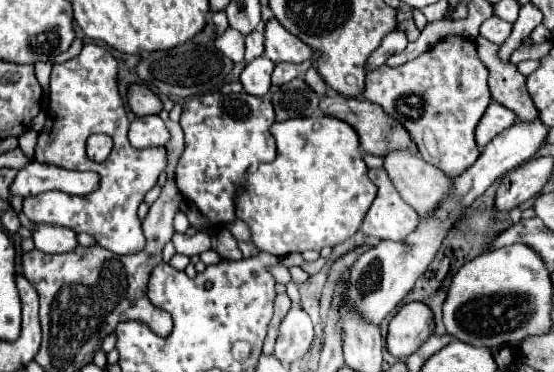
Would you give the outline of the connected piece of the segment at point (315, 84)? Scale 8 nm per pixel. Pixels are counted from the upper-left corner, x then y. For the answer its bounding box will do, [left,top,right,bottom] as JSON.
[305,67,327,95]

